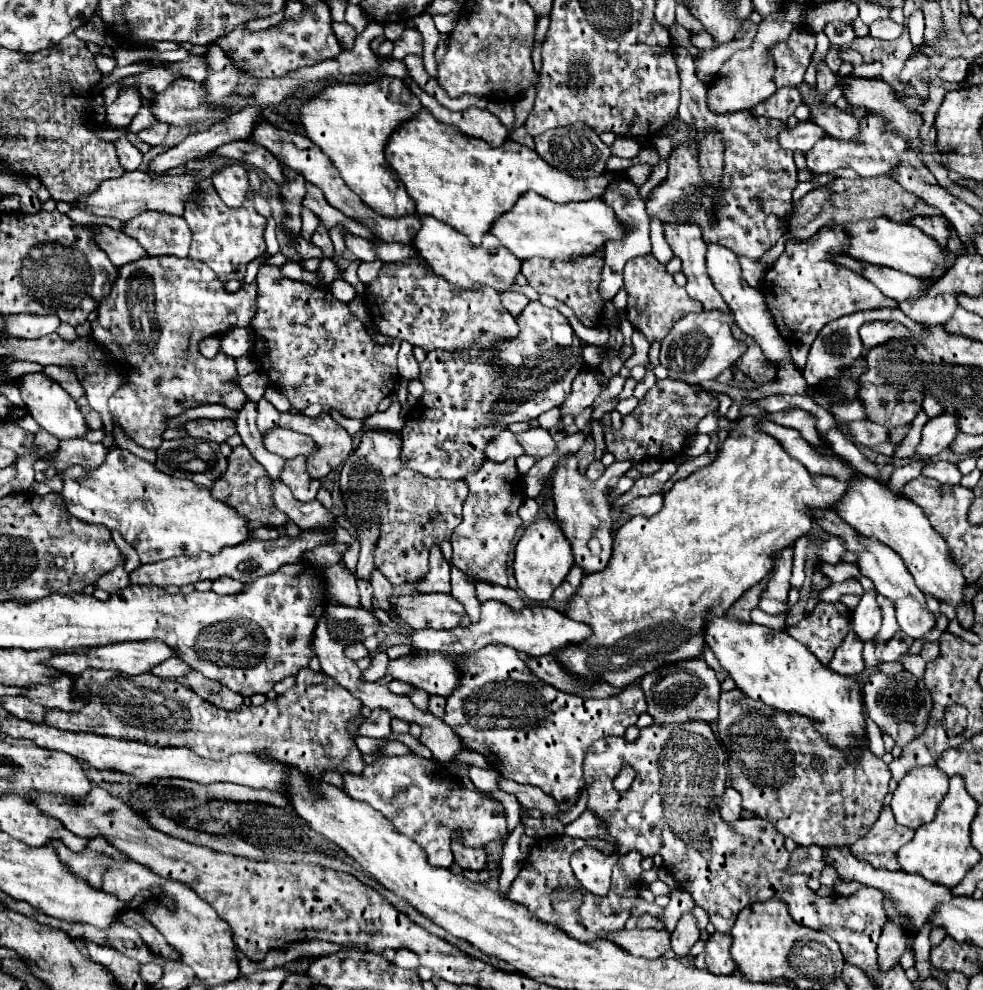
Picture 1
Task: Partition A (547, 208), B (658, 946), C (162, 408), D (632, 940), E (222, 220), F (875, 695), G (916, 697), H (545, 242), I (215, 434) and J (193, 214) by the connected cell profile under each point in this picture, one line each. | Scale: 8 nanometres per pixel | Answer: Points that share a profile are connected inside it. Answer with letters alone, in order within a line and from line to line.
A H
B D
C
E J
F G
I

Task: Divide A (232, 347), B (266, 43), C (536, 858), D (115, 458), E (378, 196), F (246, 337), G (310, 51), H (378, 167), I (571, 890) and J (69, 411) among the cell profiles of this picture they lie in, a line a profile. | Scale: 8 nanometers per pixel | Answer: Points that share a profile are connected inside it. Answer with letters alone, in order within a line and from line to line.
A F
B G
C I
D
E H
J

